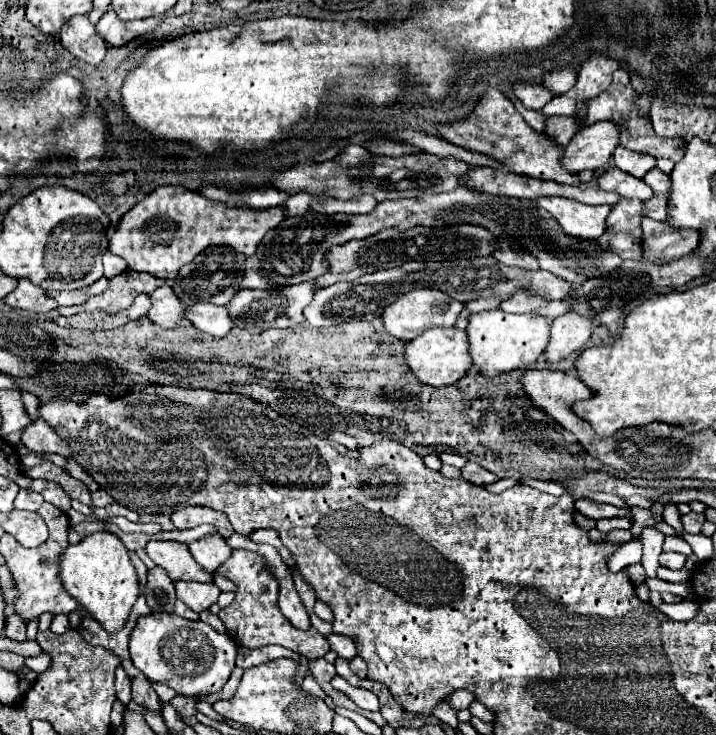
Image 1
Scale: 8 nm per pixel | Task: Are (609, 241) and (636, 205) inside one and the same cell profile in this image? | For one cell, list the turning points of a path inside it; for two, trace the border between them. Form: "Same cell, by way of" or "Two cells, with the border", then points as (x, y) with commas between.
Same cell, by way of (618, 226), (619, 209)

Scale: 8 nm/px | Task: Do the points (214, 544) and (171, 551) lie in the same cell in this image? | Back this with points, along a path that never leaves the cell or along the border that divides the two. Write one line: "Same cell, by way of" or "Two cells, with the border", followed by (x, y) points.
Two cells, with the border (188, 545), (194, 560), (200, 564), (201, 569), (213, 575)

